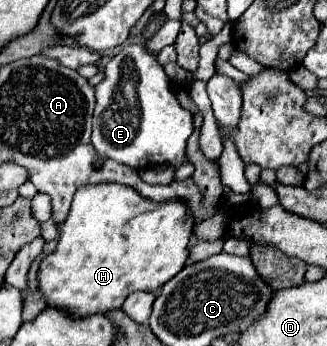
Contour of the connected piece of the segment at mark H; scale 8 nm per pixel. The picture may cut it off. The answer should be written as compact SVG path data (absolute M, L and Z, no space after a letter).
M100 182L98 186L82 186L76 190L70 214L60 226L60 240L52 254L48 254L38 272L38 286L46 296L48 304L68 310L72 314L88 316L96 312L108 312L122 306L130 292L144 290L156 292L164 282L174 278L188 260L188 242L194 232L194 216L182 200L166 200L155 203L118 182Z

